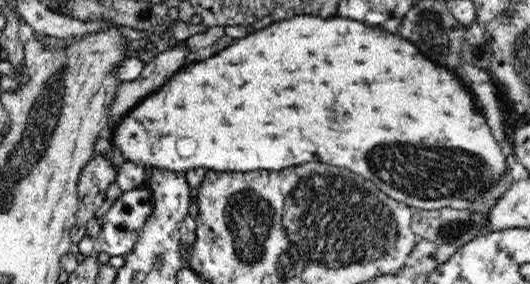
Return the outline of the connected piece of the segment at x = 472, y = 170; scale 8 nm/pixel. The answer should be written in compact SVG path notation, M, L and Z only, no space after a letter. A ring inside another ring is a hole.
M294 16L292 20L284 20L284 24L272 24L272 28L258 30L246 38L234 40L232 46L218 52L214 58L196 62L192 66L176 72L162 90L158 88L150 96L146 96L136 108L128 112L117 124L116 136L112 136L112 145L124 157L124 161L136 165L144 165L152 169L170 170L171 172L188 172L194 168L216 170L217 172L254 172L256 170L280 170L294 167L306 162L324 162L334 166L344 166L380 188L387 196L404 202L412 210L440 210L450 207L456 200L474 201L486 193L506 174L506 156L500 150L500 142L494 138L484 110L476 106L474 94L468 84L464 84L454 72L444 66L426 60L418 47L408 42L400 34L390 34L382 28L370 28L362 22L348 18L316 18L316 16Z

